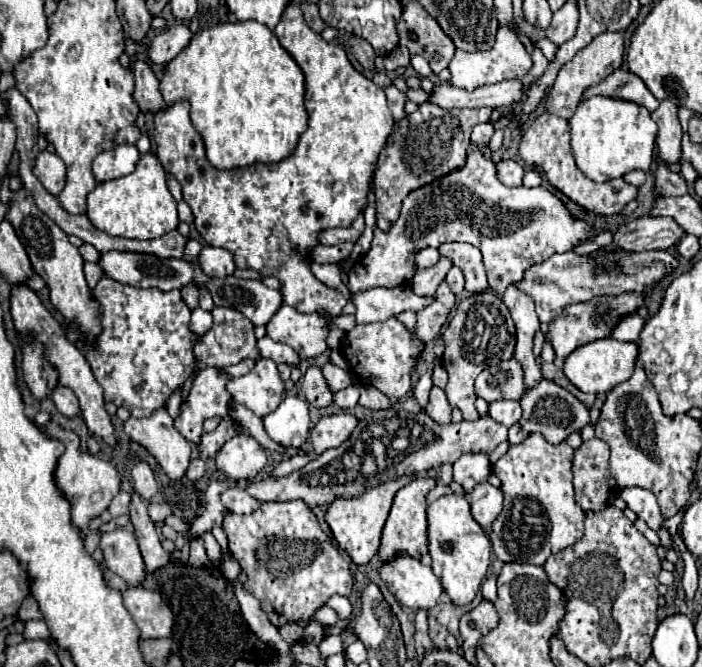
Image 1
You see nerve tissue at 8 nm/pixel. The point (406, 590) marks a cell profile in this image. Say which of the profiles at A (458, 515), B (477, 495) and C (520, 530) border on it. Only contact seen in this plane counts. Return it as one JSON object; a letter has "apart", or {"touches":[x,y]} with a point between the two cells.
{"A":{"touches":[438,578]},"B":"apart","C":"apart"}

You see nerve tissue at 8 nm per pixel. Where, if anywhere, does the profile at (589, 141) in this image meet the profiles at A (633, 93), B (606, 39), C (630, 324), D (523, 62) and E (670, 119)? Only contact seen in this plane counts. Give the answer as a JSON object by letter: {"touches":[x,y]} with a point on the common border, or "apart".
{"A":{"touches":[619,99]},"B":{"touches":[575,110]},"C":"apart","D":"apart","E":{"touches":[657,127]}}

